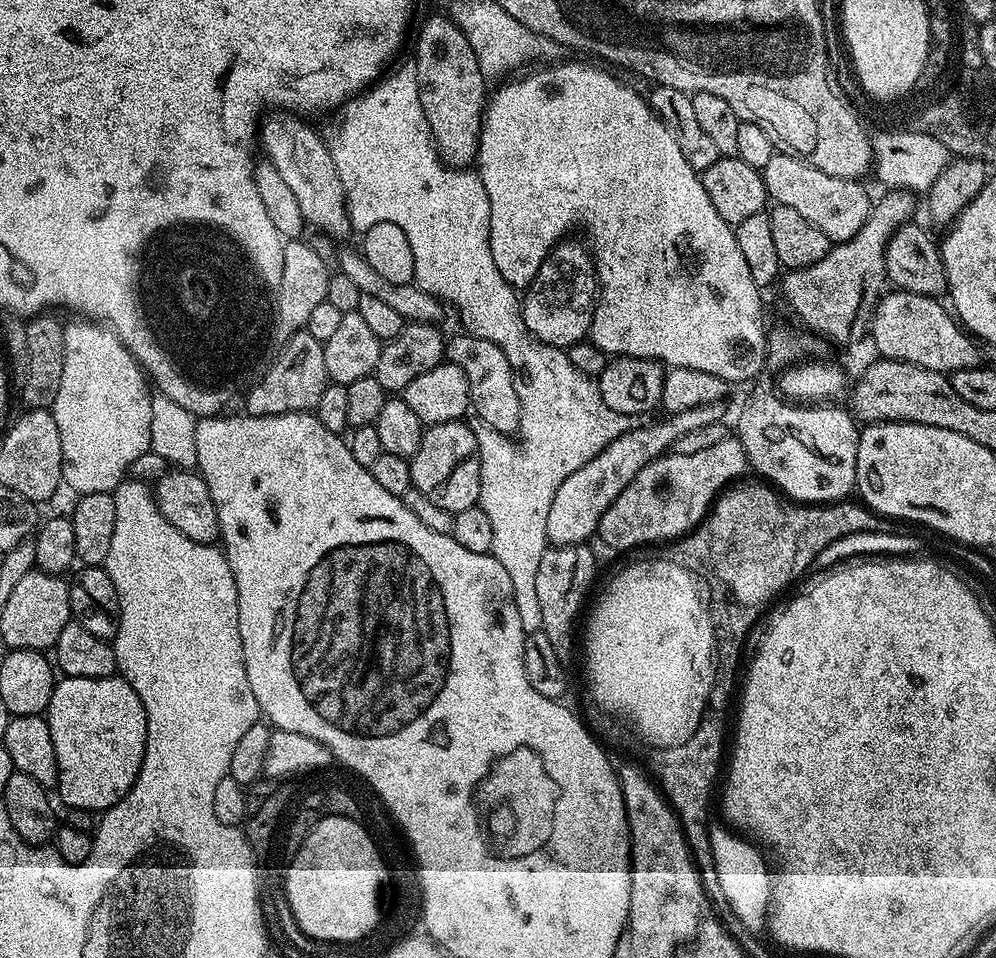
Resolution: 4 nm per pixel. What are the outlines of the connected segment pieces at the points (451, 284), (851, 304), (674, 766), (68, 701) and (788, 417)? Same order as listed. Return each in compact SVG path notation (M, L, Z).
M415 67L391 72L377 80L371 88L351 97L339 109L340 121L332 132L332 140L330 136L334 166L338 166L338 174L342 178L353 229L378 226L378 222L394 222L394 226L402 226L410 242L410 250L414 250L416 287L438 297L449 309L456 308L460 316L468 312L467 331L478 340L498 346L506 358L510 358L520 403L520 444L515 444L511 435L494 430L485 420L476 418L471 421L480 455L478 506L486 510L486 518L490 518L490 530L494 530L491 555L502 562L502 566L506 566L506 574L510 574L510 586L516 589L514 603L516 606L526 604L528 616L540 616L538 598L528 594L528 576L538 575L538 562L542 562L542 554L549 547L546 518L550 514L550 502L554 502L558 486L562 486L574 470L582 470L594 454L606 450L610 442L629 432L634 420L618 410L610 410L610 406L602 402L599 383L575 369L563 347L546 344L532 335L524 321L524 309L517 289L511 288L506 278L498 274L498 266L494 266L494 258L490 254L490 198L486 198L486 186L482 186L479 171L464 166L449 166L441 160L426 122L426 110L422 110Z
M888 190L883 194L885 196L881 200L877 199L873 203L862 230L858 230L858 234L854 234L854 238L841 244L833 244L831 250L826 254L826 258L822 258L822 262L814 262L814 266L805 268L793 268L783 277L784 300L788 303L789 310L810 331L825 336L832 344L852 344L855 340L862 339L863 336L865 339L876 302L886 288L886 246L894 233L915 217L912 215L916 212L917 197L913 193L903 190Z
M706 727L701 729L699 736L696 736L692 743L683 743L675 745L673 748L656 748L649 758L646 768L654 777L659 789L664 794L664 799L672 805L672 811L676 813L680 820L680 825L684 828L684 834L688 837L688 848L692 851L692 861L696 863L696 869L700 875L700 885L704 887L704 899L709 909L713 908L715 919L720 923L728 922L724 925L730 936L737 938L745 935L742 923L738 922L738 918L734 916L734 911L727 904L724 894L722 894L721 883L718 882L717 871L714 868L714 855L711 854L711 838L709 836L710 821L708 822L708 807L712 804L712 787L716 784L716 775L721 775L722 761L726 756L726 744L724 748L725 727Z
M123 676L106 678L57 679L48 703L46 719L50 726L50 738L54 738L54 754L58 758L58 793L68 808L85 808L100 814L112 808L134 786L140 773L146 750L146 710L142 698L124 681Z
M773 392L754 393L741 408L736 428L734 424L735 435L744 447L748 459L748 468L756 471L757 473L753 473L757 477L771 482L783 495L797 502L831 504L851 497L856 487L856 463L860 441L860 428L851 411L847 407L801 406Z

